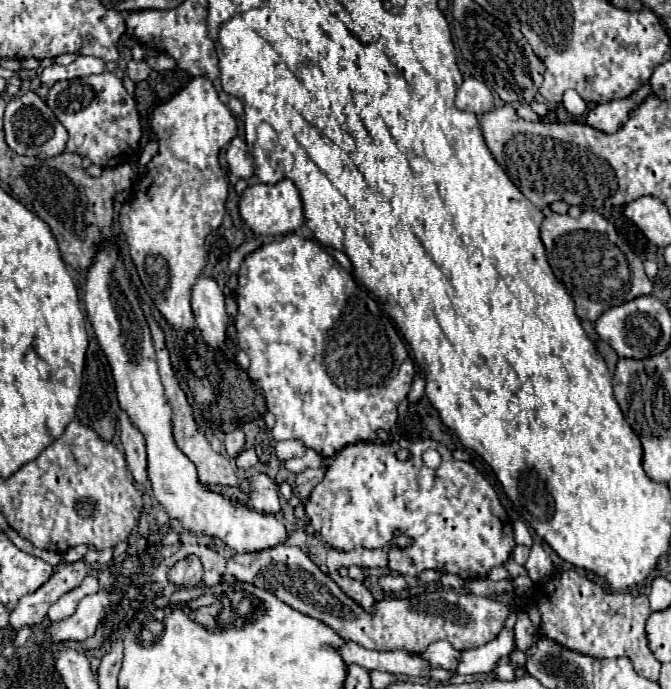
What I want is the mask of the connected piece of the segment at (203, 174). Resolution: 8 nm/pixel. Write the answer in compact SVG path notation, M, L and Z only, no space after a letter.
M193 78L179 94L173 98L158 103L150 115L150 127L159 138L159 150L145 166L145 174L133 186L133 198L127 200L119 210L119 224L125 240L129 244L131 260L137 266L141 282L147 294L153 298L159 312L167 318L167 322L187 332L187 344L191 352L189 366L197 376L205 374L205 362L199 360L193 352L193 314L189 306L191 286L199 278L205 266L205 236L211 234L221 226L225 214L225 200L227 200L227 182L225 174L219 166L219 150L227 146L237 136L236 118L225 108L219 100L213 84L207 78Z

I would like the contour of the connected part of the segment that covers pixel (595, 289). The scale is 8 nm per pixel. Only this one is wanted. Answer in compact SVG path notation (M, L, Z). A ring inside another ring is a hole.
M593 208L583 210L577 220L567 214L549 214L541 224L541 240L547 248L553 274L573 296L581 320L595 322L605 310L653 292L653 282L649 282L643 270L643 260Z

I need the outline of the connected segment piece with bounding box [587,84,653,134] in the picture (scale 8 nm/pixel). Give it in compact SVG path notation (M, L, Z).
M645 84L643 88L639 88L635 94L623 98L623 100L611 100L611 102L605 102L605 104L597 104L589 114L587 114L587 124L601 130L601 132L607 132L607 134L613 134L617 132L627 120L629 120L629 114L645 100L653 94L651 86Z

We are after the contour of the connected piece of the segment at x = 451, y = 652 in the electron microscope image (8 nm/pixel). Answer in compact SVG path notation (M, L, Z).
M439 640L439 642L433 642L423 658L427 662L433 662L433 666L441 666L441 668L449 668L449 670L455 670L457 664L459 664L459 658L461 658L461 652L455 650L449 642L445 640Z

